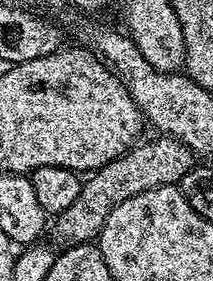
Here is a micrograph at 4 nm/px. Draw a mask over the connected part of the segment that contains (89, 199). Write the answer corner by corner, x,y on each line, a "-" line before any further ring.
158,136
157,139
145,143
140,142
129,151
120,155
113,162
92,172
83,182
77,200
54,218
51,231
63,245
84,243
94,240
103,227
103,222
110,216
116,205
138,196
148,189
174,186
196,166
197,157
189,146
169,136

